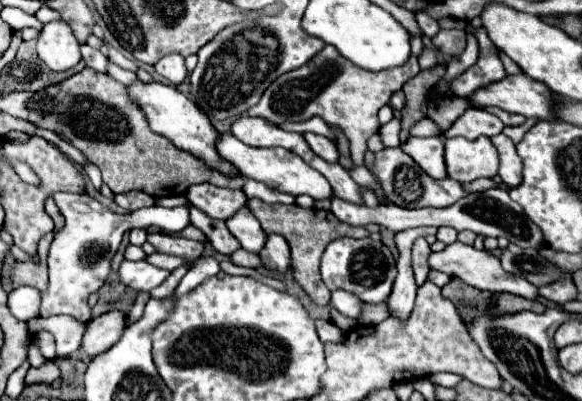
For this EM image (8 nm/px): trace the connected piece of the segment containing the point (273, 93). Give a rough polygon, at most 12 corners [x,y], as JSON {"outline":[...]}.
{"outline":[[333,45],[281,75],[247,113],[321,117],[361,165],[377,111],[419,73],[365,71]]}

